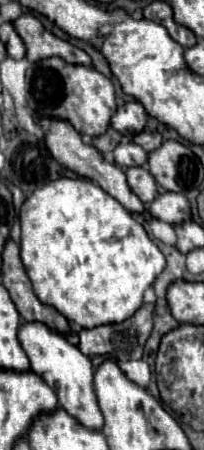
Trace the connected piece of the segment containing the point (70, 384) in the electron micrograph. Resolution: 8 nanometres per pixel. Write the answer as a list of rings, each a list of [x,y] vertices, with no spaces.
[[[21,323],[19,327],[19,341],[23,351],[29,357],[31,369],[55,389],[55,395],[59,399],[59,405],[71,413],[77,421],[83,421],[87,429],[103,429],[103,415],[97,405],[95,393],[93,393],[93,365],[91,361],[77,349],[73,347],[65,337],[53,333],[49,327],[43,323]]]

